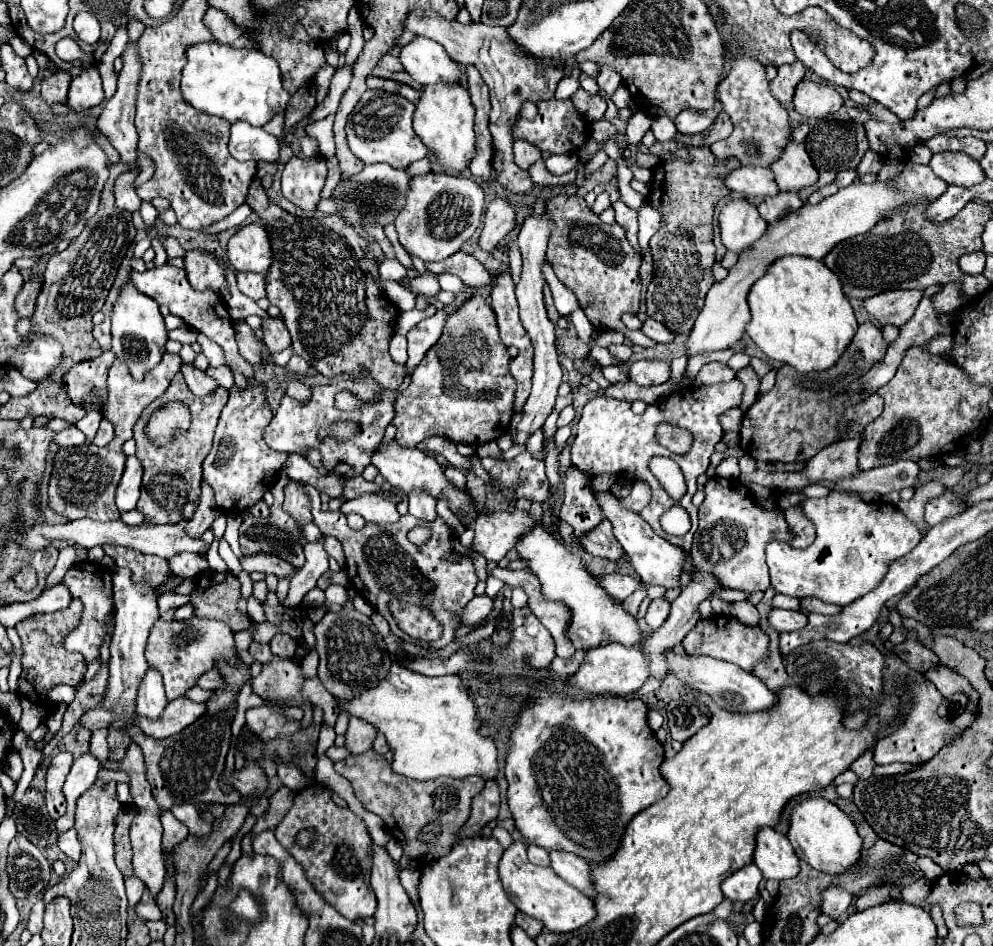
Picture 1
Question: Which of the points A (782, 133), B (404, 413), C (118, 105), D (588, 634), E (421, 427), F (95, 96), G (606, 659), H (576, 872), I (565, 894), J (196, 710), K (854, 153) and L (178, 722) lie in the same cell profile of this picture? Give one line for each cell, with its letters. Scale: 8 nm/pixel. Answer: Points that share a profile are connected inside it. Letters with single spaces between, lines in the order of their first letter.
A
B E
C
D
F
G
H
I
J L
K

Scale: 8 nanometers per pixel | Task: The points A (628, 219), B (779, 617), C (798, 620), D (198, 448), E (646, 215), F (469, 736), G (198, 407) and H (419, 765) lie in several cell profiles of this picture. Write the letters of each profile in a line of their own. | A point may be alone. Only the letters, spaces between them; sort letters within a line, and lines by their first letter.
A
B C
D G
E
F H

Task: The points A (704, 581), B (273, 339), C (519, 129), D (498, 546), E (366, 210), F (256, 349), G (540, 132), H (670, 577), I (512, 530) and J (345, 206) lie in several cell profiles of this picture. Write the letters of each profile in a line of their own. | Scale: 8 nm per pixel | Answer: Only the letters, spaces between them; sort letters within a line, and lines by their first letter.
A
B
C G
D I
E J
F
H

